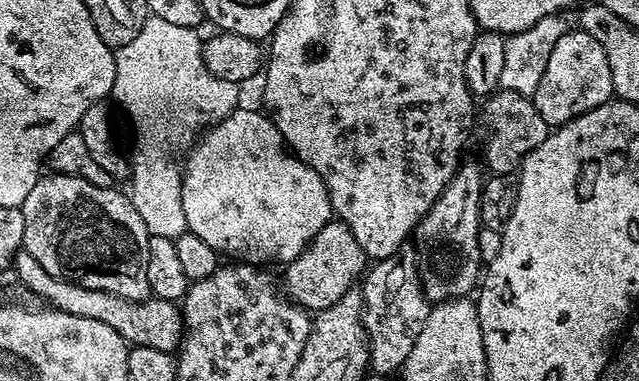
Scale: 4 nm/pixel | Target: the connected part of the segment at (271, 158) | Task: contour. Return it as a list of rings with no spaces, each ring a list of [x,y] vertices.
[[[238,107],[228,117],[223,117],[221,121],[215,122],[207,130],[208,133],[196,146],[192,149],[192,154],[188,157],[188,162],[183,162],[182,176],[180,186],[182,187],[182,211],[186,211],[186,223],[188,224],[188,232],[193,233],[202,239],[202,242],[208,243],[216,252],[228,259],[239,259],[244,263],[261,263],[260,261],[276,261],[281,263],[292,261],[307,247],[312,236],[318,231],[322,231],[322,227],[326,227],[326,223],[333,220],[334,214],[332,204],[328,198],[328,189],[324,186],[324,181],[313,171],[310,166],[293,155],[286,148],[284,137],[278,131],[278,127],[273,123],[271,116],[265,115],[263,112],[255,113],[252,109],[244,109]]]

